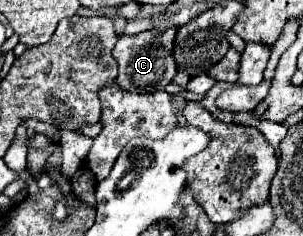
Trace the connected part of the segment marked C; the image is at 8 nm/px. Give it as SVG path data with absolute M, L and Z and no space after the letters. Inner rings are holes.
M169 26L165 30L147 30L135 36L119 36L113 56L119 62L117 84L127 92L151 94L163 90L177 74L177 62L173 58L173 42L177 36L177 26Z

